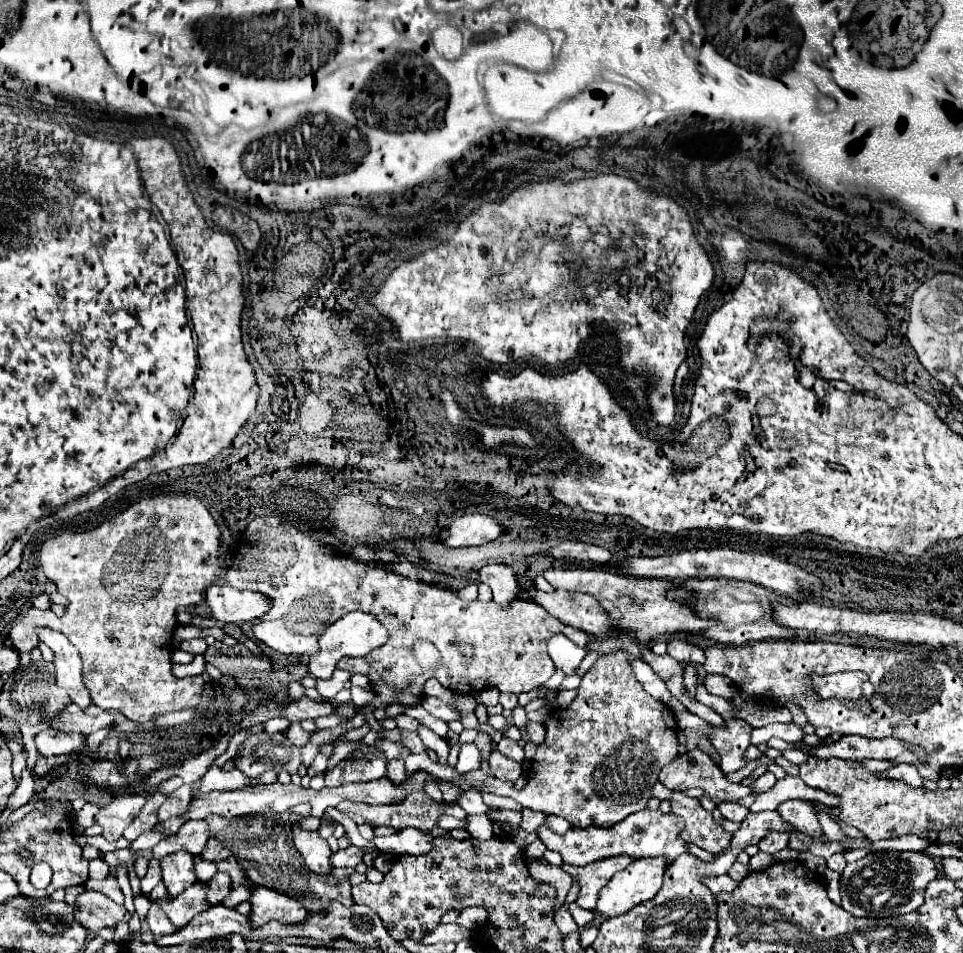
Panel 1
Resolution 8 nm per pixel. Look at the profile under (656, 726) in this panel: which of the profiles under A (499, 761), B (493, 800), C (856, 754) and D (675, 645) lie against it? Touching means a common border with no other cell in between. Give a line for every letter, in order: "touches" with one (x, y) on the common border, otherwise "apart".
A: touches (501, 778)
B: touches (504, 796)
C: apart
D: apart

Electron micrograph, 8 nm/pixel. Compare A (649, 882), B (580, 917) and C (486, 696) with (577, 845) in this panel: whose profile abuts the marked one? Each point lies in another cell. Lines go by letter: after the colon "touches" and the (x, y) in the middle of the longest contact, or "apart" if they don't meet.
A: touches (654, 856)
B: apart
C: apart

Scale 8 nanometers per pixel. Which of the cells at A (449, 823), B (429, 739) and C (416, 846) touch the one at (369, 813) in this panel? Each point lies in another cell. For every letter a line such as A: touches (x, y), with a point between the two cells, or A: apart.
A: touches (449, 815)
B: apart
C: touches (413, 828)

